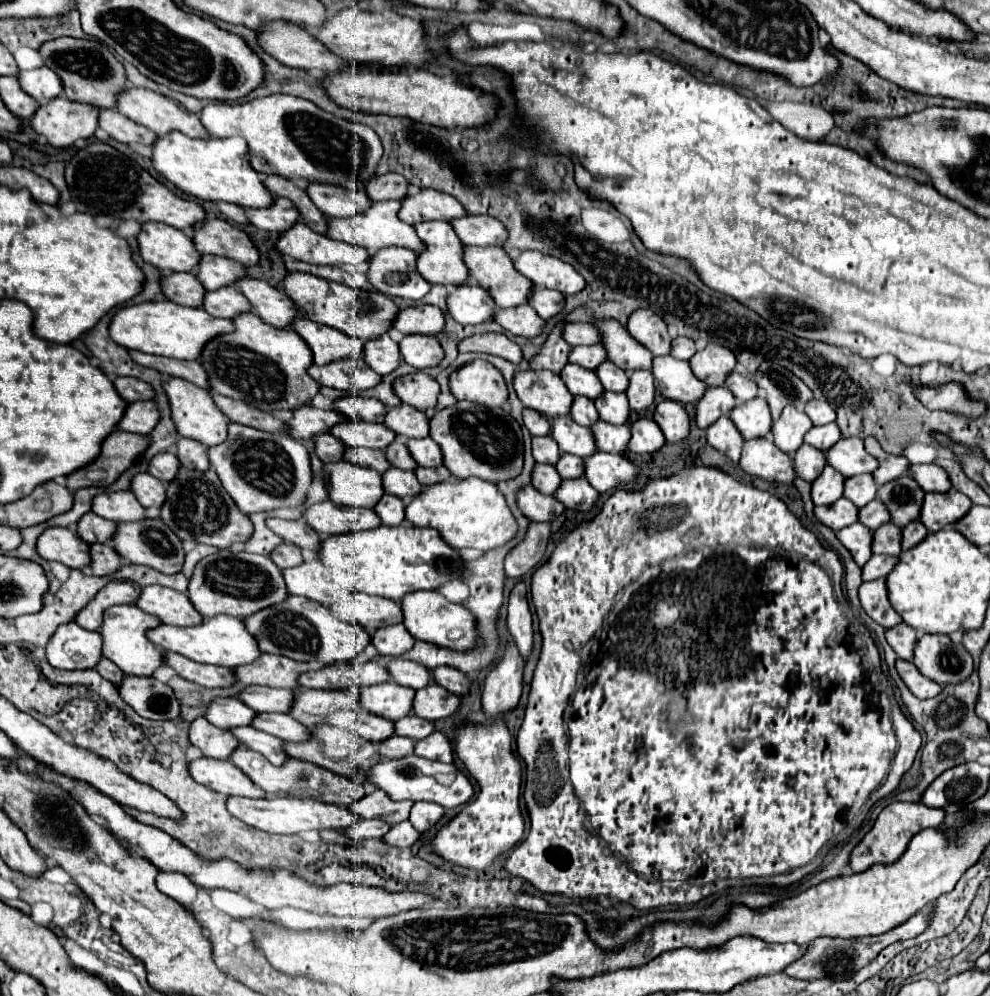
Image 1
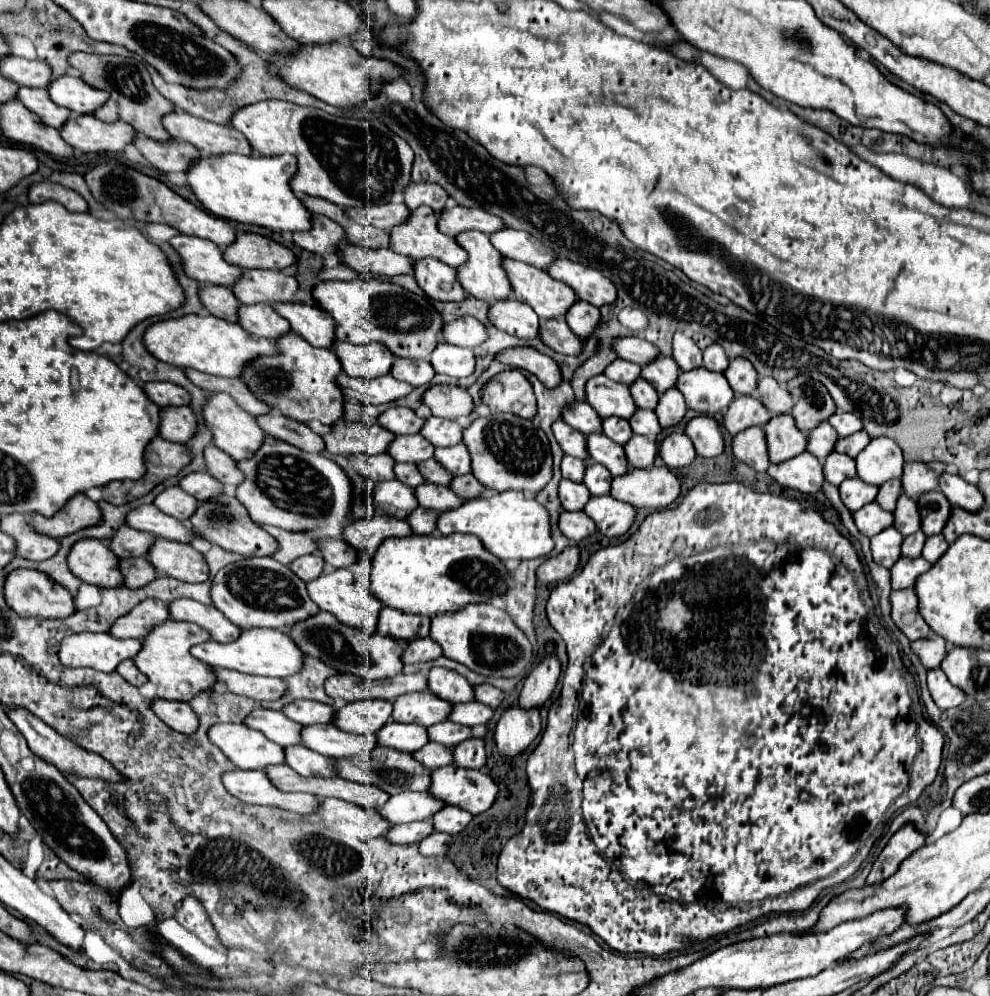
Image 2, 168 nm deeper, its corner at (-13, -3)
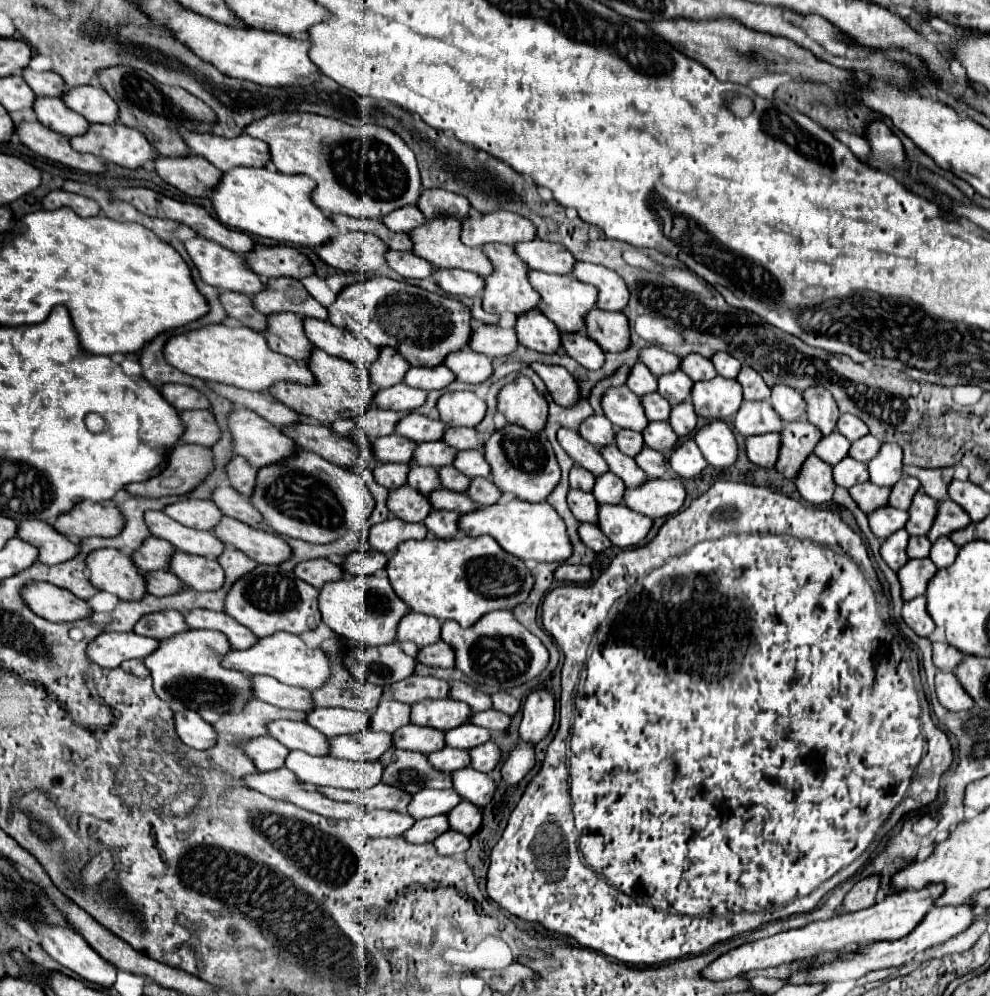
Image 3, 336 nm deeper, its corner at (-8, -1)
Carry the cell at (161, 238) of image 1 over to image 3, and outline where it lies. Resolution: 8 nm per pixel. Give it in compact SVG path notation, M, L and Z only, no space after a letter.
M195 237L185 241L185 249L205 283L217 289L245 293L249 297L263 291L261 277L245 265L241 255L225 249L223 245Z

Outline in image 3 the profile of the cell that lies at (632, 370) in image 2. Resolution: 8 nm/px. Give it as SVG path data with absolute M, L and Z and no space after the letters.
M637 363L631 369L631 375L627 379L627 387L637 397L643 397L643 395L649 395L649 393L655 393L657 391L657 377L647 369L645 363Z

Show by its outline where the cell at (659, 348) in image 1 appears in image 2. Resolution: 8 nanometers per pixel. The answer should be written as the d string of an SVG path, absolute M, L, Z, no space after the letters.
M682 331L674 333L674 337L672 337L672 355L674 355L674 361L678 363L678 367L682 371L700 367L702 365L700 353L702 351L696 347L696 343L690 337L686 337Z

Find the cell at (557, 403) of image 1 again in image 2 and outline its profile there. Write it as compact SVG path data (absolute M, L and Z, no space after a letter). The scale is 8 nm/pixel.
M574 401L572 405L564 407L562 419L584 435L600 431L600 415L586 401Z

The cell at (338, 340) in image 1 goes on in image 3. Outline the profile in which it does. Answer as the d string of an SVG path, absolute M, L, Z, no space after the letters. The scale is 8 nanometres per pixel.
M383 347L379 355L379 363L373 363L371 367L371 387L387 389L397 383L403 383L405 373L411 369L407 359L403 359L395 349Z

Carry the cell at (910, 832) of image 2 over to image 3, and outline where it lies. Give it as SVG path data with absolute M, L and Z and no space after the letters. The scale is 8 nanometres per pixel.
M875 875L865 877L861 883L855 883L853 889L843 899L843 913L871 907L877 901L877 891L879 891L879 877Z

